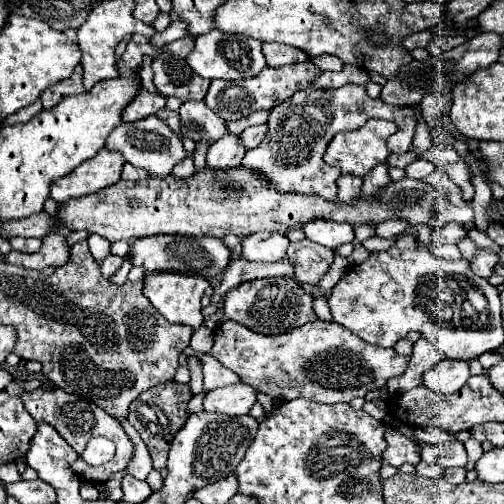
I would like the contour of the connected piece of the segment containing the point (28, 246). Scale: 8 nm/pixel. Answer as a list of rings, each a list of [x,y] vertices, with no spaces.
[[[16,237],[10,239],[10,245],[14,251],[22,251],[22,253],[34,253],[40,249],[42,239],[32,239],[32,237]]]

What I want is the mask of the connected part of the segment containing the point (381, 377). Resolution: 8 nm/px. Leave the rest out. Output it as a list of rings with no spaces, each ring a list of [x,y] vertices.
[[[224,321],[214,331],[214,347],[210,351],[224,367],[234,371],[244,383],[272,399],[312,399],[318,403],[348,403],[370,391],[386,387],[390,377],[398,377],[408,367],[408,359],[394,349],[372,347],[338,323],[312,321],[290,333],[260,335],[234,321]]]

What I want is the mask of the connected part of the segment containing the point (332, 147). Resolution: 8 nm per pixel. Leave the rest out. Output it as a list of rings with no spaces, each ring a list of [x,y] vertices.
[[[370,119],[366,125],[362,125],[360,129],[354,131],[344,131],[338,133],[332,143],[328,143],[326,153],[324,153],[324,161],[328,165],[336,165],[340,167],[342,173],[354,173],[364,177],[372,167],[386,163],[390,149],[386,147],[386,137],[392,135],[396,131],[396,125],[392,121],[384,121],[384,119]]]

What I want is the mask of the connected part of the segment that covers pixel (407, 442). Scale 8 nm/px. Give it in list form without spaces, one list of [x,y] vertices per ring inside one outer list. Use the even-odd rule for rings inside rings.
[[[386,427],[384,439],[388,441],[388,447],[382,455],[386,463],[394,467],[400,467],[404,463],[412,463],[412,465],[420,463],[420,445],[416,445],[412,439],[408,439],[406,435],[398,433],[392,427]]]

